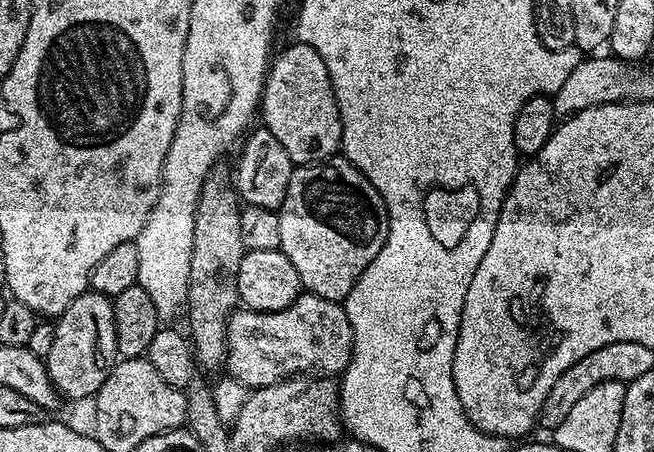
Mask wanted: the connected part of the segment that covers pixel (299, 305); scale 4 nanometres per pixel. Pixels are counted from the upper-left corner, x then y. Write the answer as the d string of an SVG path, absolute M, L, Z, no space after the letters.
M301 294L290 306L273 312L255 312L241 307L228 319L228 353L224 359L227 375L245 389L255 390L274 386L292 376L316 373L332 378L342 374L352 360L352 327L346 318L343 303L318 298L311 294Z

